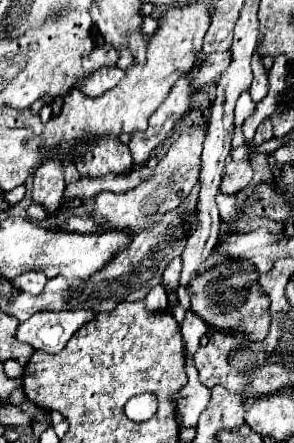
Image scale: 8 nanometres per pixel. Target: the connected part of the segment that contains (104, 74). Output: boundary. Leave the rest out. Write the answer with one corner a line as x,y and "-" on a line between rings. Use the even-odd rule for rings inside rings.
103,66
99,70
95,70
93,74
89,74
87,78
81,78
77,82
77,88
91,98
101,96
103,92
111,90
113,86
117,86
121,82
121,78
125,76
125,70
121,70
119,66

